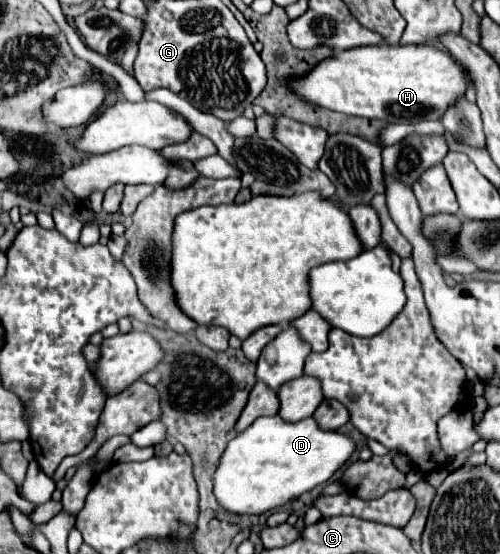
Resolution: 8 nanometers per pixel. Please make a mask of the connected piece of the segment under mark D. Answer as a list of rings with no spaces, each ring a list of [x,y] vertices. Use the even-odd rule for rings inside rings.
[[[281,416],[257,418],[245,432],[233,438],[223,452],[221,464],[215,472],[215,496],[221,506],[235,514],[263,514],[267,510],[279,508],[315,486],[327,482],[355,452],[355,440],[335,430],[319,428],[315,418],[305,418],[299,422],[285,422]]]

